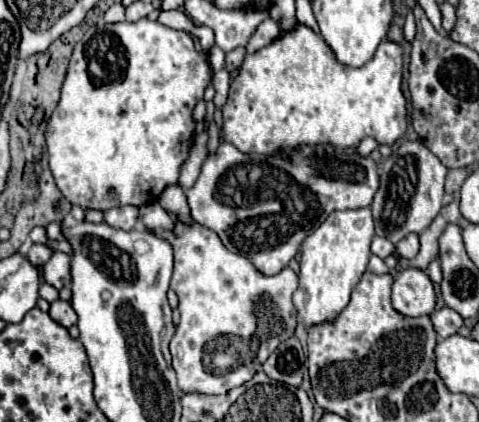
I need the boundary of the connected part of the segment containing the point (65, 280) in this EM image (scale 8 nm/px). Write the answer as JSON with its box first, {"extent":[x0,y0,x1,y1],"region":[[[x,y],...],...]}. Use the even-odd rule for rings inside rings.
{"extent":[42,252,72,290],"region":[[[54,252],[54,256],[44,264],[42,276],[56,290],[70,284],[70,280],[72,280],[72,276],[70,276],[70,256],[64,254],[64,252]]]}

